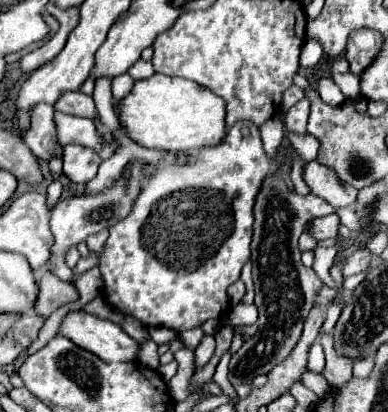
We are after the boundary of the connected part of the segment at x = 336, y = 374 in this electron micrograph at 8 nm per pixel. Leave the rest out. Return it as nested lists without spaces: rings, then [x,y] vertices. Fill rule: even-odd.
[[[320,334],[318,336],[320,344],[324,346],[324,352],[326,352],[326,366],[324,366],[324,376],[326,380],[330,382],[330,386],[340,386],[344,382],[348,382],[352,378],[352,358],[348,356],[340,356],[336,350],[334,350],[334,338],[332,334]]]

